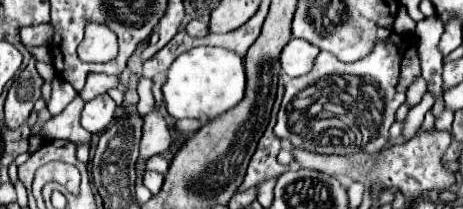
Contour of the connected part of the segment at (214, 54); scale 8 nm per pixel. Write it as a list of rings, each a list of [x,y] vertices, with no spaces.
[[[198,46],[180,54],[168,68],[168,80],[162,86],[166,110],[172,118],[214,120],[244,96],[244,60],[232,50],[220,46]]]

